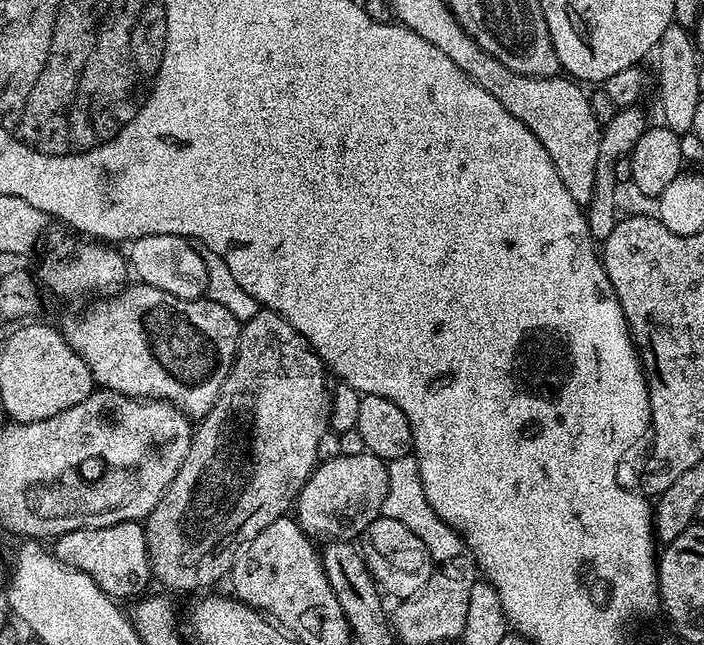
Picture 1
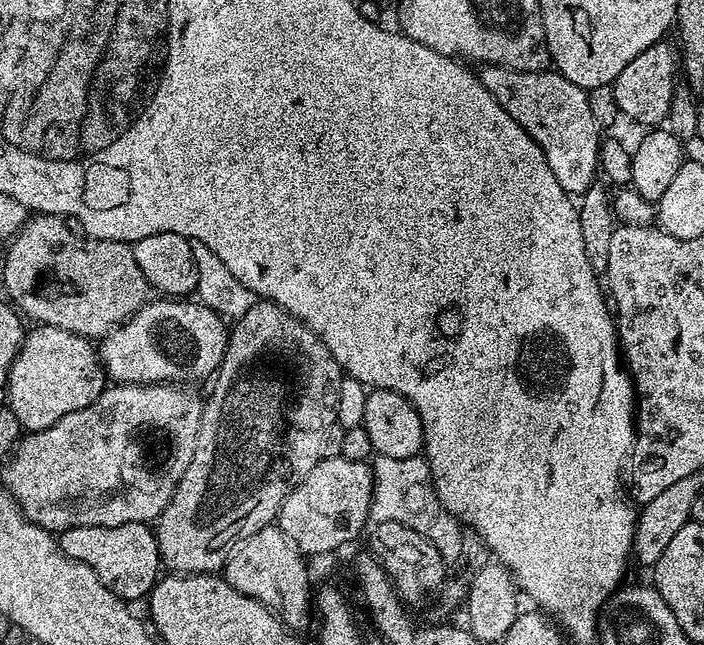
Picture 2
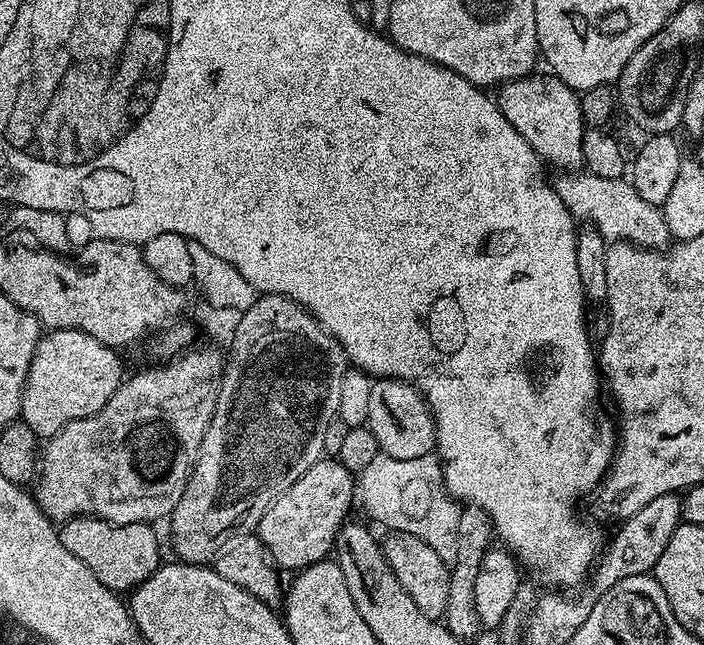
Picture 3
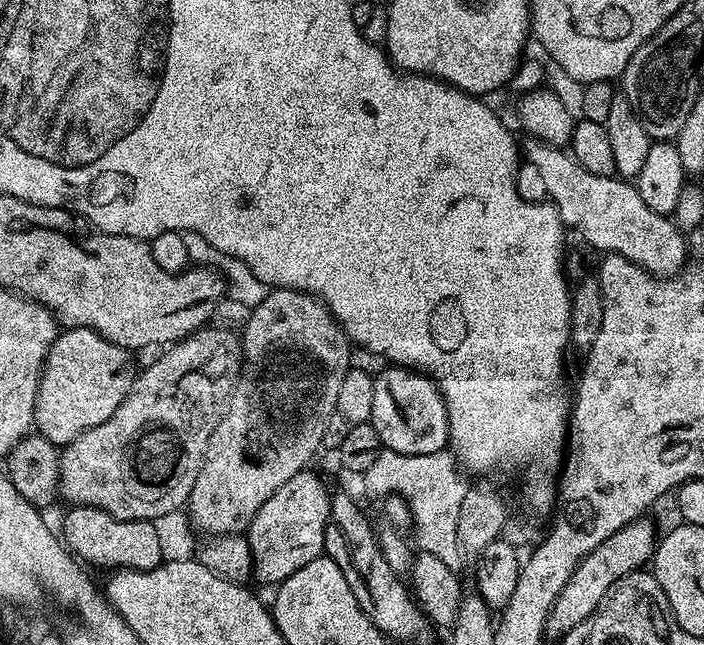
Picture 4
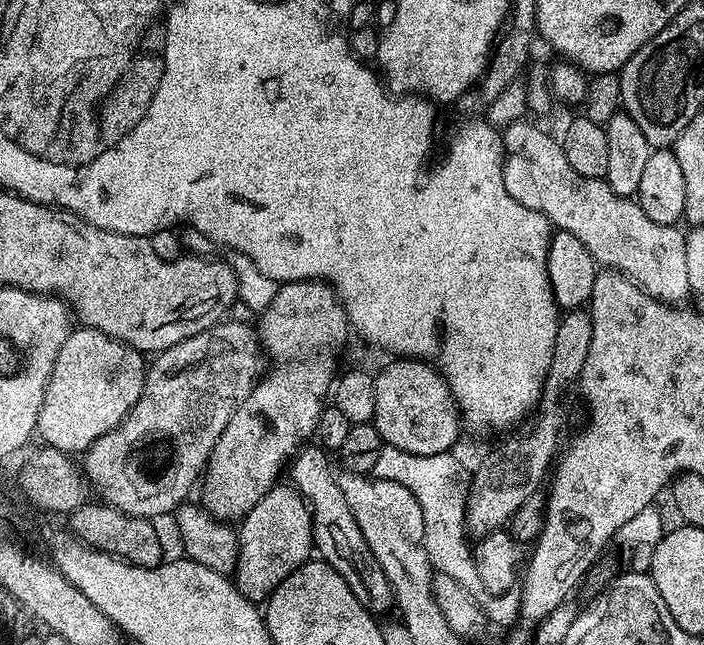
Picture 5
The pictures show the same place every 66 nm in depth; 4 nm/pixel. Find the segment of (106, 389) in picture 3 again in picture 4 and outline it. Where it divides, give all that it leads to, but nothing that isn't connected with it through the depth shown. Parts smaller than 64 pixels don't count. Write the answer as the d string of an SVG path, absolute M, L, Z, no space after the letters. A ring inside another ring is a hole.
M70 328L61 331L50 346L47 358L44 359L44 373L40 376L40 385L34 406L34 428L39 435L57 446L69 444L80 436L81 432L90 430L118 410L136 381L138 367L132 361L133 353L129 349L118 346L106 338L102 338L89 328Z

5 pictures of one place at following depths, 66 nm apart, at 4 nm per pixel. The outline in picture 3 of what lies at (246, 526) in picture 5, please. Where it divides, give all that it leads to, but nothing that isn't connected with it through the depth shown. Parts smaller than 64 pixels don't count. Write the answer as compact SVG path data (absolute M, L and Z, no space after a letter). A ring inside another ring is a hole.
M322 458L266 510L260 519L258 535L268 555L281 569L309 568L331 553L328 551L332 543L338 540L349 519L352 495L358 492L357 481L355 484L352 480L355 480L354 473L336 458Z

